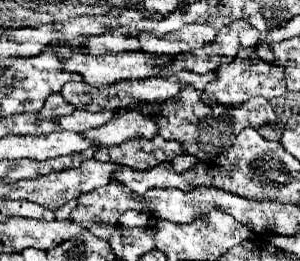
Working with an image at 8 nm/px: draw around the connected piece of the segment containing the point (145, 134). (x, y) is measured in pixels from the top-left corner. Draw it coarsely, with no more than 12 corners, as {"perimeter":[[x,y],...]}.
{"perimeter":[[118,109],[112,121],[84,131],[106,145],[152,139],[158,127],[142,113]]}

